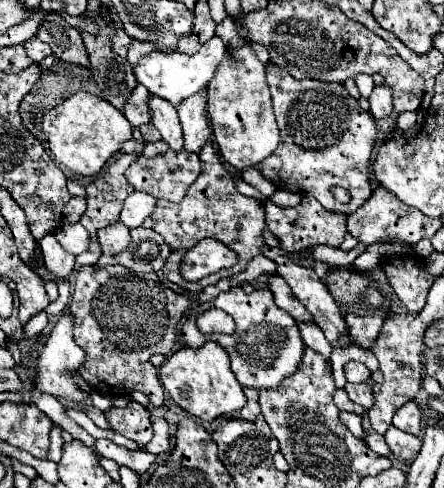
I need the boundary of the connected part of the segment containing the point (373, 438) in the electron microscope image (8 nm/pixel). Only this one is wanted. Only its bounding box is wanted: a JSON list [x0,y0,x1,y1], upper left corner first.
[362,414,392,456]

